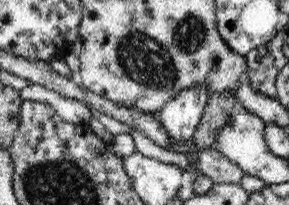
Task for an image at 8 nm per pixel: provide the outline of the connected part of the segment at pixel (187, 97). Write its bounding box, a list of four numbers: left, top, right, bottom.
[158,83,209,143]

